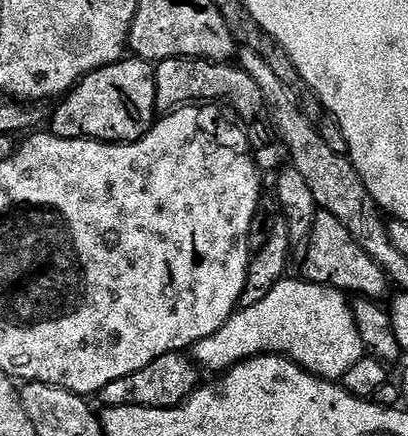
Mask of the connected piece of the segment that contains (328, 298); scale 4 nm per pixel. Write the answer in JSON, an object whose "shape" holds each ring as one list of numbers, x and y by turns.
{"shape":[[284,277,283,281,277,284,277,288,273,288,273,292,265,296,265,300,236,309,230,320,221,324,217,332,213,332,213,336,197,340,197,344,189,351,195,365,204,371,212,370,212,375,222,376,247,358,255,358,258,354,282,354,284,358,290,358,318,378,341,380,345,372,349,372,349,368,357,364,357,360,365,357,363,341,357,332,348,295,344,291,334,290,331,286,318,286,315,282,291,277]]}

